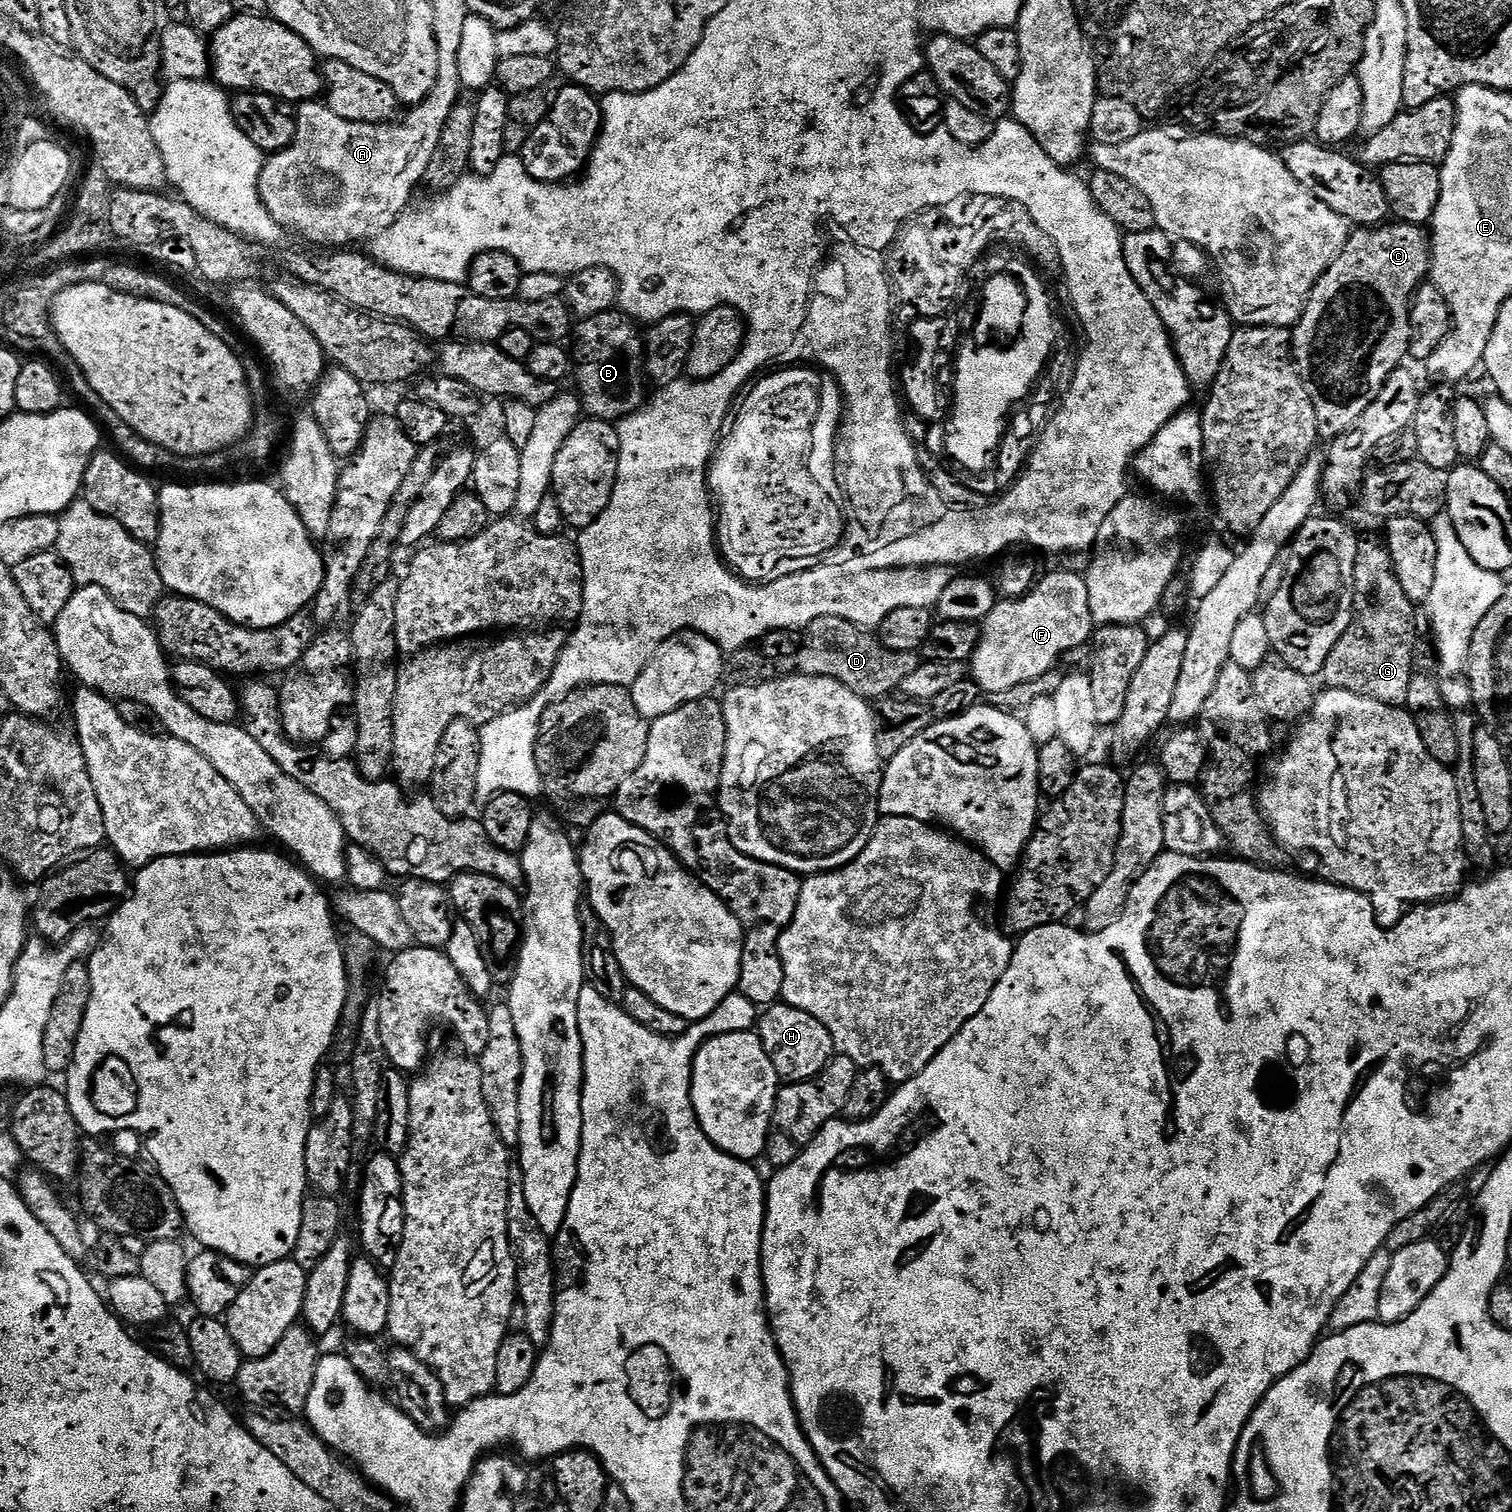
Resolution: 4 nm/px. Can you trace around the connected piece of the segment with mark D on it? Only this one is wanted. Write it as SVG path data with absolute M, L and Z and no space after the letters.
M833 616L814 618L803 628L800 649L794 658L801 675L834 678L869 702L887 697L892 688L897 689L914 674L921 662L917 653L890 650L871 631Z

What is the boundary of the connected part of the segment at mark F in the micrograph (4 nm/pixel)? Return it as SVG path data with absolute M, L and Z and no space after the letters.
M1052 572L1041 579L1026 596L1004 598L982 621L980 641L970 661L970 676L980 685L981 693L1009 692L1040 680L1067 652L1091 641L1094 625L1090 612L1090 594L1083 575L1076 572Z

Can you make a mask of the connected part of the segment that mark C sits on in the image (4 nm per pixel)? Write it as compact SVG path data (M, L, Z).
M1385 222L1374 228L1360 228L1344 244L1344 249L1336 256L1336 261L1317 278L1316 284L1311 285L1307 293L1308 305L1303 305L1300 319L1291 329L1292 333L1292 358L1300 369L1308 387L1310 398L1314 402L1314 414L1318 418L1318 433L1328 440L1335 441L1343 437L1355 424L1360 421L1362 414L1366 414L1368 407L1375 400L1380 399L1382 386L1390 378L1395 368L1405 363L1404 359L1410 356L1410 301L1415 297L1417 288L1425 283L1430 276L1430 236L1421 225L1405 224L1403 222Z

